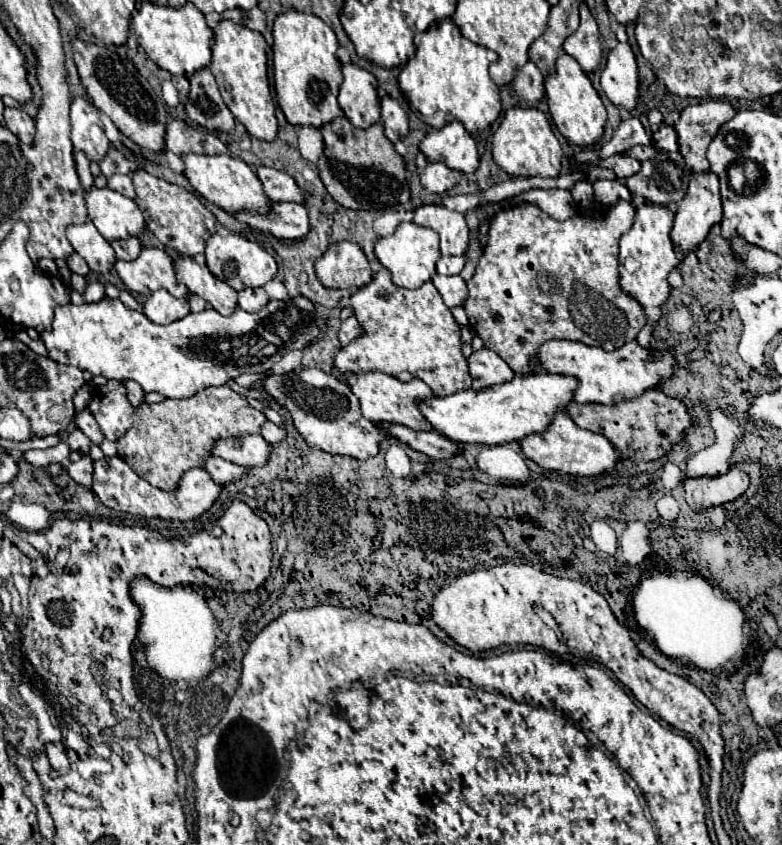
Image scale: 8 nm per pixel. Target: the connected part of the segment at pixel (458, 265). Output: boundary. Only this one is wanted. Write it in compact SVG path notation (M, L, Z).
M440 257L436 263L436 271L440 275L458 275L466 263L466 257Z

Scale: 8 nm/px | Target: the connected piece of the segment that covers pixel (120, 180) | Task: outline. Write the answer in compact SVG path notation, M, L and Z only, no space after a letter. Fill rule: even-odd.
M116 173L114 177L108 179L108 187L114 189L114 191L118 191L118 193L122 193L122 195L126 195L126 197L130 197L130 199L136 197L136 193L134 193L134 185L132 185L132 177L130 177L130 175Z

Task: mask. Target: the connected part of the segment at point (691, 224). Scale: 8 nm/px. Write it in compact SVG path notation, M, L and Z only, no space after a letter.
M694 173L684 199L678 203L676 215L674 215L674 227L672 227L672 241L674 241L674 249L682 255L696 251L698 245L706 239L706 235L710 233L712 225L722 221L722 201L720 201L720 193L718 193L718 177L714 173Z

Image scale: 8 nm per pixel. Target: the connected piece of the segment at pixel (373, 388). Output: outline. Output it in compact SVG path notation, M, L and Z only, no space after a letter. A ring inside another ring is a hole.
M364 373L364 375L346 375L346 383L352 387L352 393L360 399L362 405L362 415L374 423L398 423L406 425L414 431L430 431L432 425L422 417L418 409L418 401L426 401L426 397L434 397L432 389L420 381L412 379L408 383L402 383L386 373Z

